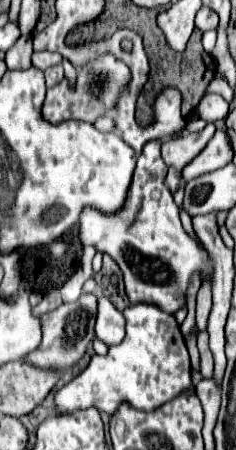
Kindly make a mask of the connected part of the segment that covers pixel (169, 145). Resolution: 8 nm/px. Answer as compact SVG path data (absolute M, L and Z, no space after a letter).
M206 124L206 128L202 132L186 134L186 136L176 138L176 140L172 140L172 138L164 140L162 142L164 162L174 166L178 172L182 172L194 160L194 156L198 156L202 152L202 148L206 148L206 144L214 136L214 132L216 132L216 126Z

